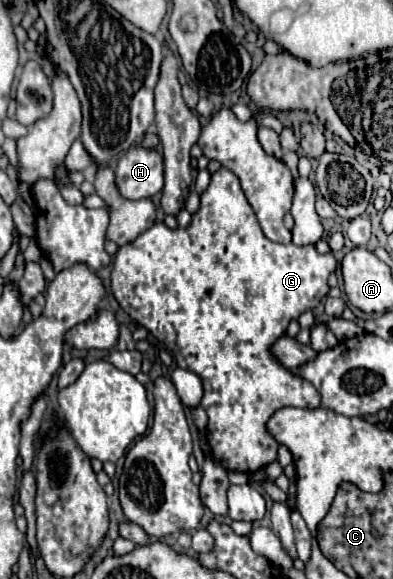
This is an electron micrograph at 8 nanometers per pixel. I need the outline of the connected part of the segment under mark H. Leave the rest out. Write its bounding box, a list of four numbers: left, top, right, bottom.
[115,146,164,200]

